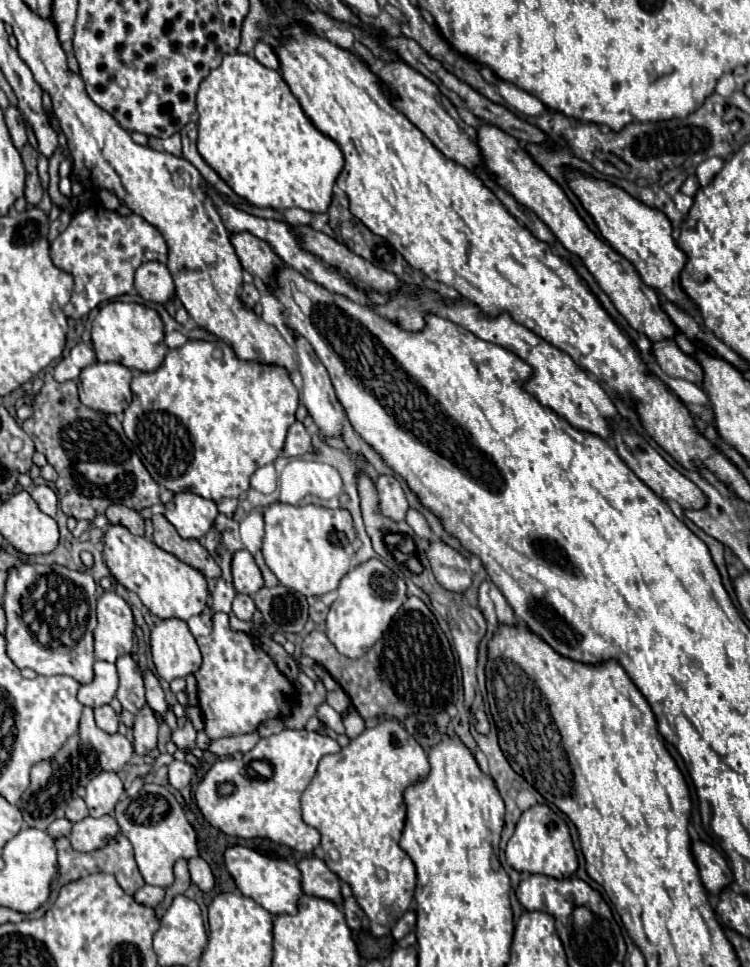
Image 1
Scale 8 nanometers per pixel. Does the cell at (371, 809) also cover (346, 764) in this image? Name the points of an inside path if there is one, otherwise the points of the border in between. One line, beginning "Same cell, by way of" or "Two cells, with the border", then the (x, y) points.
Same cell, by way of (350, 784)

